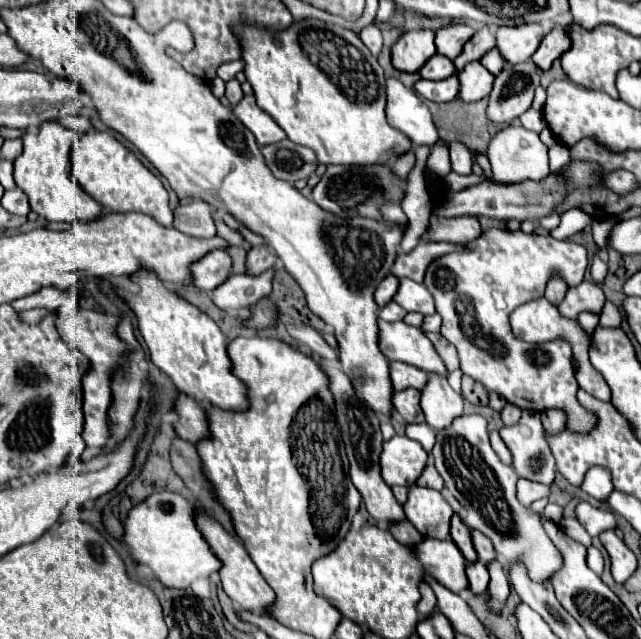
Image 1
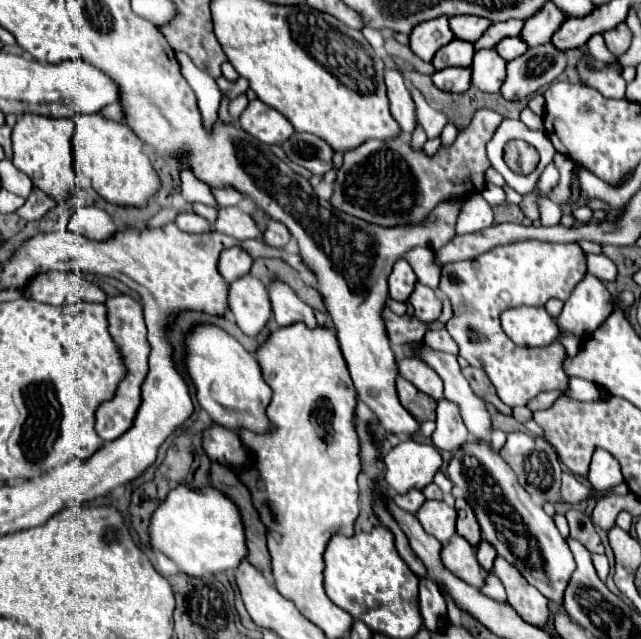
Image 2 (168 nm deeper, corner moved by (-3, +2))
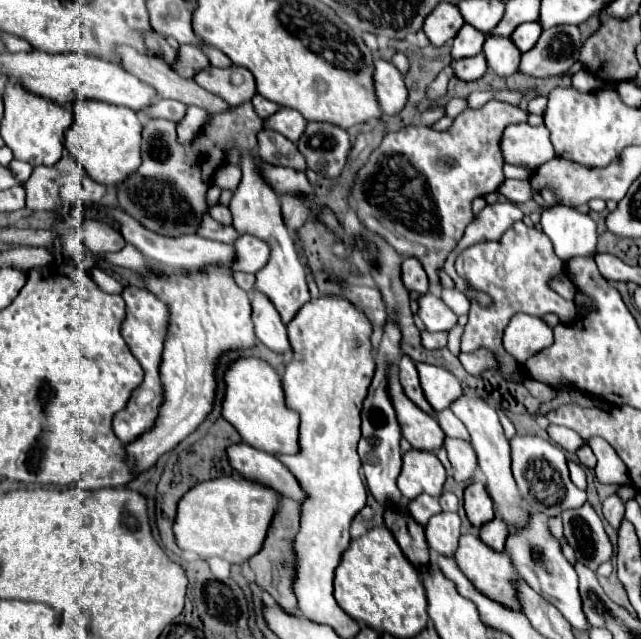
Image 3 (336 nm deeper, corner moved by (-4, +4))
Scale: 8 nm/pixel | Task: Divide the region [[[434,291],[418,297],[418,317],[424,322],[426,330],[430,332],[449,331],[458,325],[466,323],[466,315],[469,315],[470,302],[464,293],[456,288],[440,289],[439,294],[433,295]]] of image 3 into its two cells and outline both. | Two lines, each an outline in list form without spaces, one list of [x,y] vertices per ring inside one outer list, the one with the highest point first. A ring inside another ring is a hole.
[[[456,288],[440,289],[439,295],[448,307],[456,313],[458,325],[466,323],[466,315],[469,315],[470,302],[464,293]]]
[[[430,290],[429,293],[418,297],[418,317],[424,322],[430,332],[449,331],[457,324],[457,316],[441,296]]]

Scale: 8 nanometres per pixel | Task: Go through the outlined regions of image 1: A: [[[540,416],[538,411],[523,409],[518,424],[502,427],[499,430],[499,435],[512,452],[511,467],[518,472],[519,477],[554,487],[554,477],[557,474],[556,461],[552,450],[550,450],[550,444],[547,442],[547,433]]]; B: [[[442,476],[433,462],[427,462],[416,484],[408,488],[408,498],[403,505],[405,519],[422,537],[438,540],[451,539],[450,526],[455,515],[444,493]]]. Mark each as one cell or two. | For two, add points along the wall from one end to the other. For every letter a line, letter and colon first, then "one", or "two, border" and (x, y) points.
A: one
B: two, border (414, 484), (429, 488), (443, 492)

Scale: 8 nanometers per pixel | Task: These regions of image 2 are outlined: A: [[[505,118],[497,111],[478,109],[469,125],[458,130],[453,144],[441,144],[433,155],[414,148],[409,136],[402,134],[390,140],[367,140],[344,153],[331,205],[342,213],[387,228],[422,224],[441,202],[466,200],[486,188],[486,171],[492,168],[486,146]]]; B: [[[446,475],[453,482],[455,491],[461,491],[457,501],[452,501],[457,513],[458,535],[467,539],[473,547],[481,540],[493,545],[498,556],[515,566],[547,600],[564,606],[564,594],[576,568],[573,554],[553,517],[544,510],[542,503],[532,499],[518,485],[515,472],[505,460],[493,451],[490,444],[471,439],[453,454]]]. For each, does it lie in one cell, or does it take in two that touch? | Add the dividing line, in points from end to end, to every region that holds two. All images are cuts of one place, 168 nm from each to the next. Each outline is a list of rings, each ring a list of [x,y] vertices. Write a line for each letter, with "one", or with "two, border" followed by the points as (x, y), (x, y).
A: one
B: two, border (458, 496), (461, 496), (474, 512), (482, 539)

